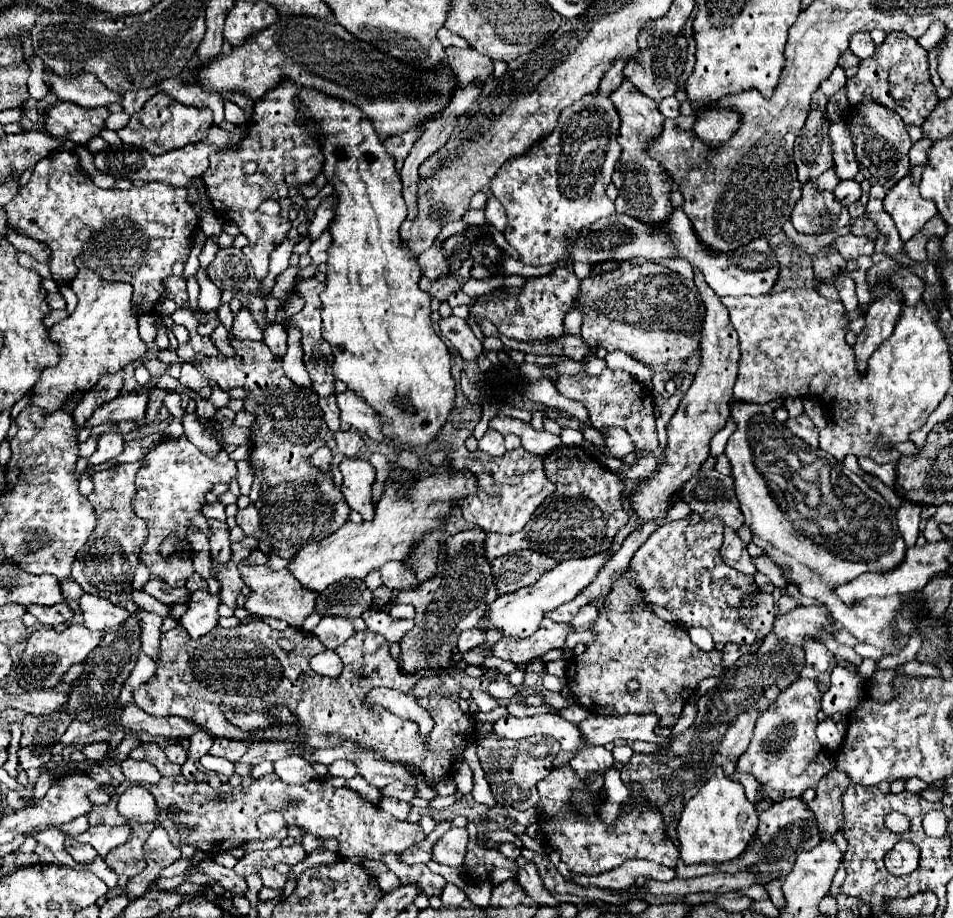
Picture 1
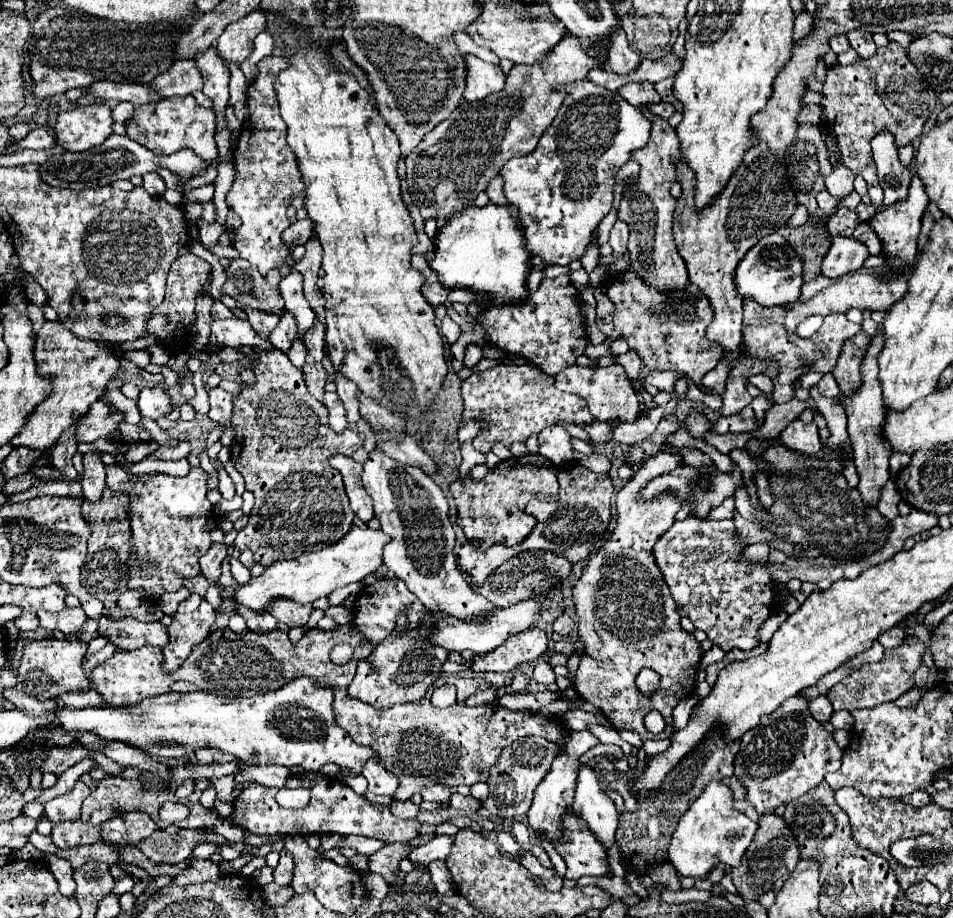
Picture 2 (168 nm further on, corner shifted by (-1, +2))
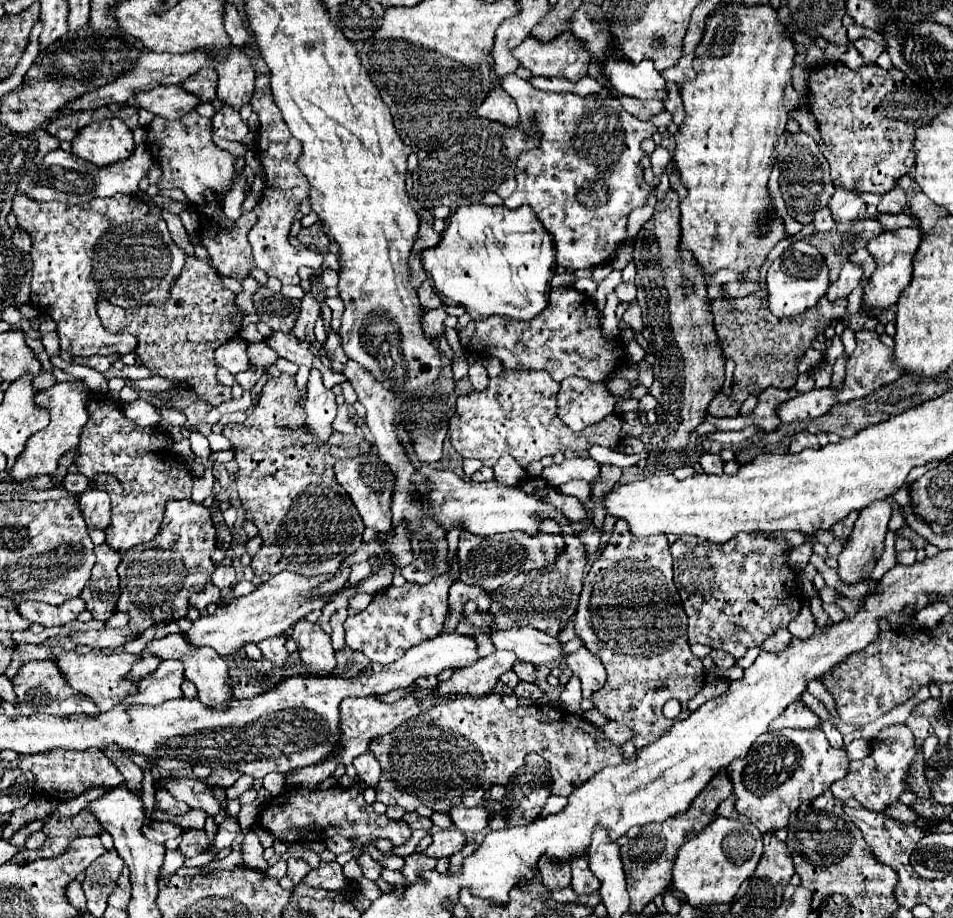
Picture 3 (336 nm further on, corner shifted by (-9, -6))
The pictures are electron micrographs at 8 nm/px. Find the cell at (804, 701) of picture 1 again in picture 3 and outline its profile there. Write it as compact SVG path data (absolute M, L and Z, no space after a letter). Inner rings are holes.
M820 727L806 729L802 741L774 741L774 731L760 735L744 759L736 759L726 767L736 795L736 811L746 815L760 833L778 831L786 827L788 817L800 807L802 801L814 799L830 789L848 771L848 757L844 749L828 743Z

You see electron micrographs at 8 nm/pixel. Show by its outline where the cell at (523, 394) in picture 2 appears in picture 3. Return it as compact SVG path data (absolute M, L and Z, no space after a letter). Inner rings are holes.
M522 369L502 371L488 381L486 391L470 391L458 397L456 415L450 419L450 441L462 457L480 459L486 467L494 467L502 453L512 455L522 467L530 461L540 461L546 455L556 455L564 449L588 449L590 445L620 447L622 419L608 415L600 423L572 433L556 415L556 393L560 385L546 371ZM486 407L486 411L482 411Z

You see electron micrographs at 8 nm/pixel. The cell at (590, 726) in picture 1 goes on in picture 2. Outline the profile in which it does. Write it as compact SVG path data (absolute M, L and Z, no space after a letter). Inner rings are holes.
M572 731L566 751L562 751L562 755L558 755L552 761L552 769L542 779L540 787L534 791L534 801L532 801L532 807L528 809L528 823L540 837L548 839L550 843L558 843L562 839L562 831L564 831L562 815L566 815L572 809L572 799L574 799L574 791L576 791L576 777L578 777L576 771L580 769L580 757L598 743L600 741L590 731Z

